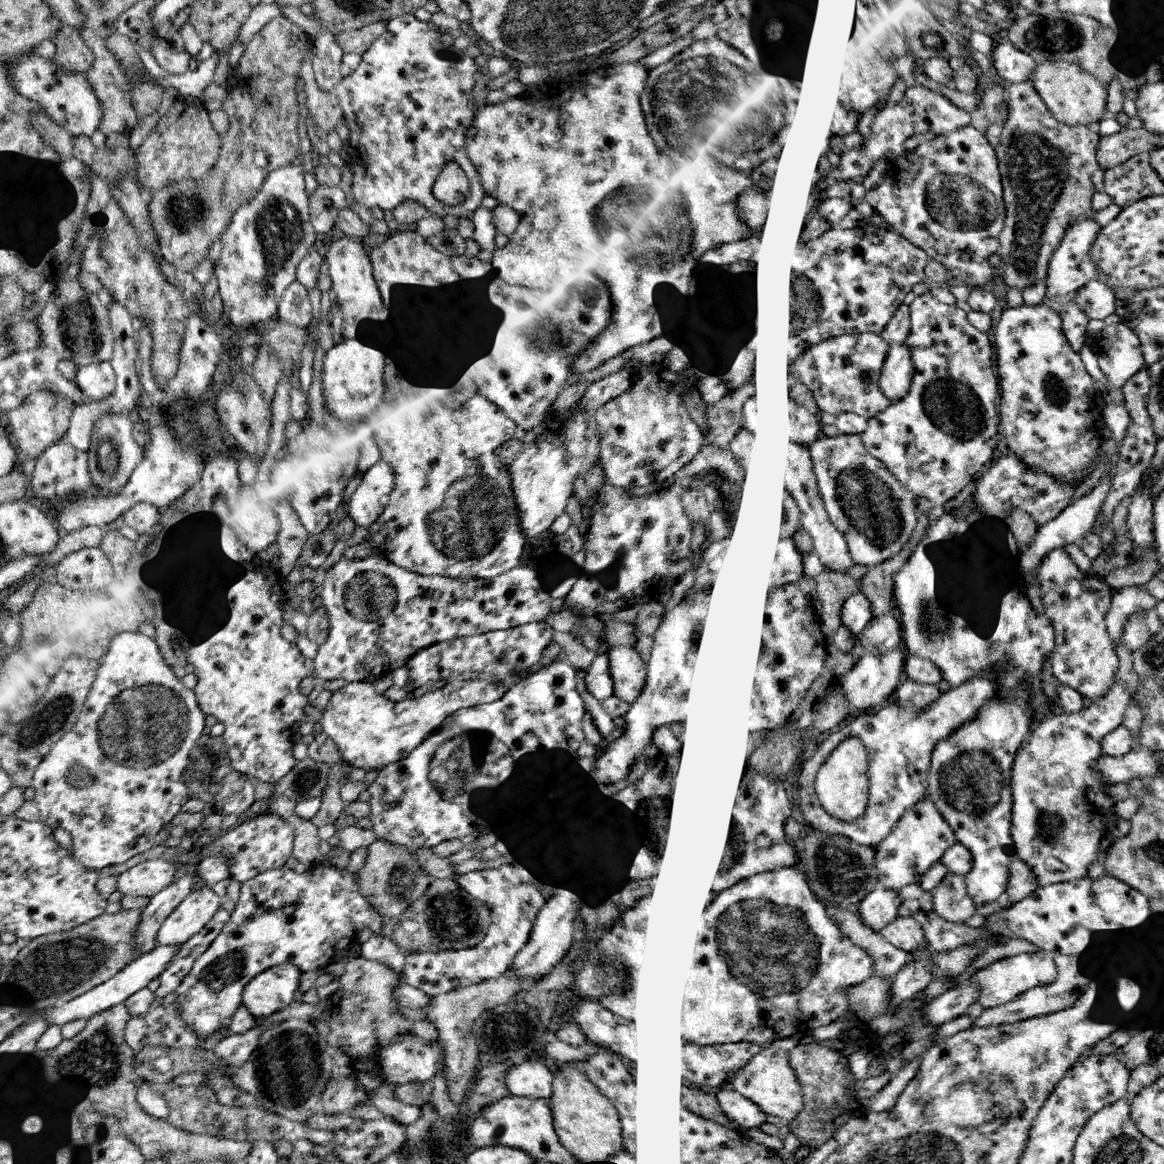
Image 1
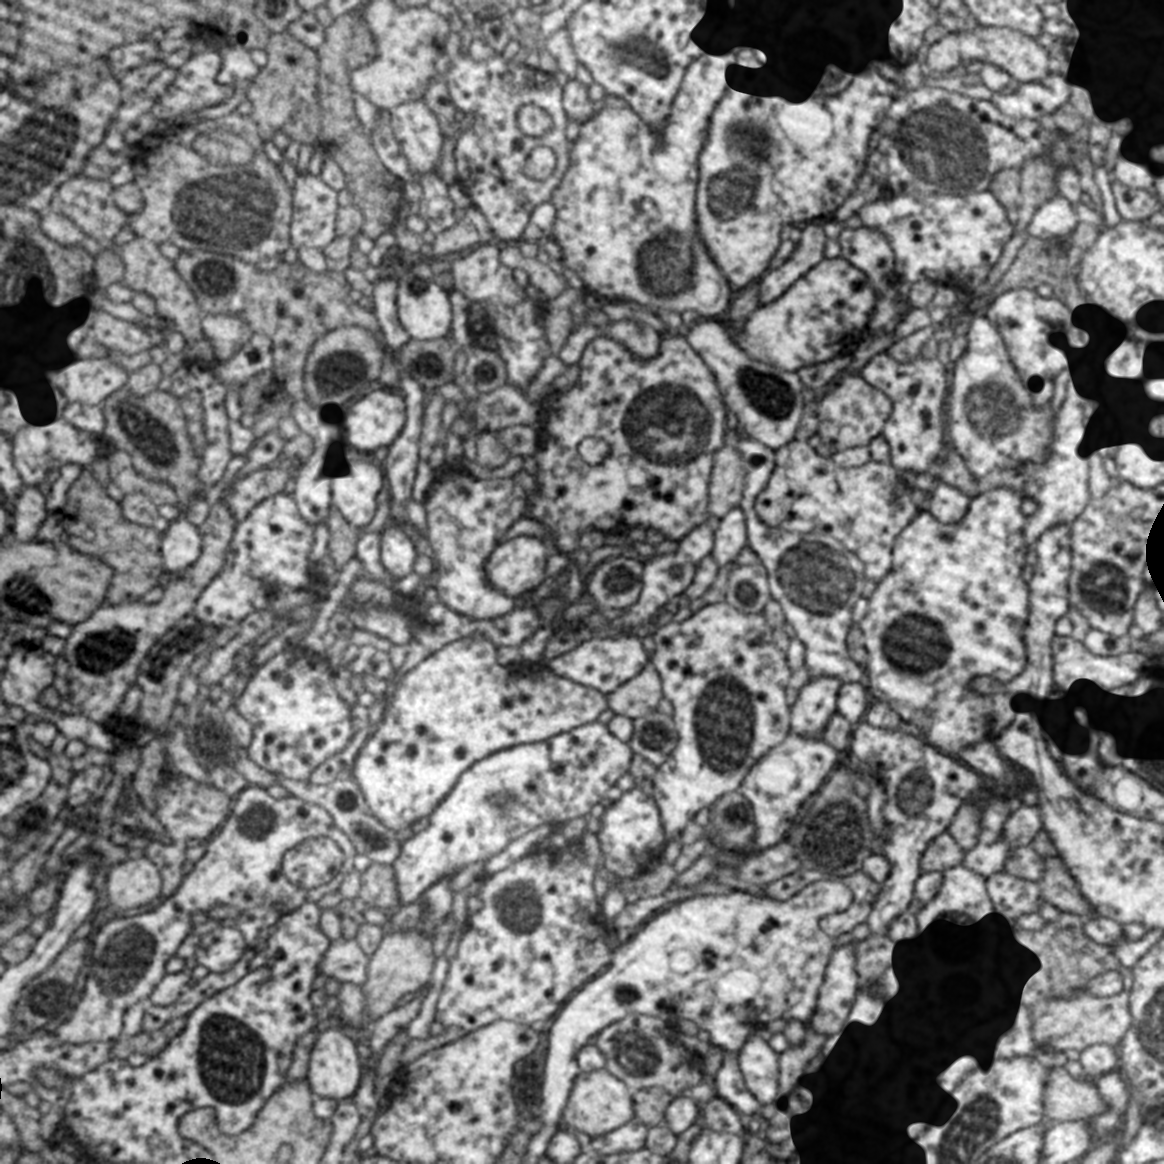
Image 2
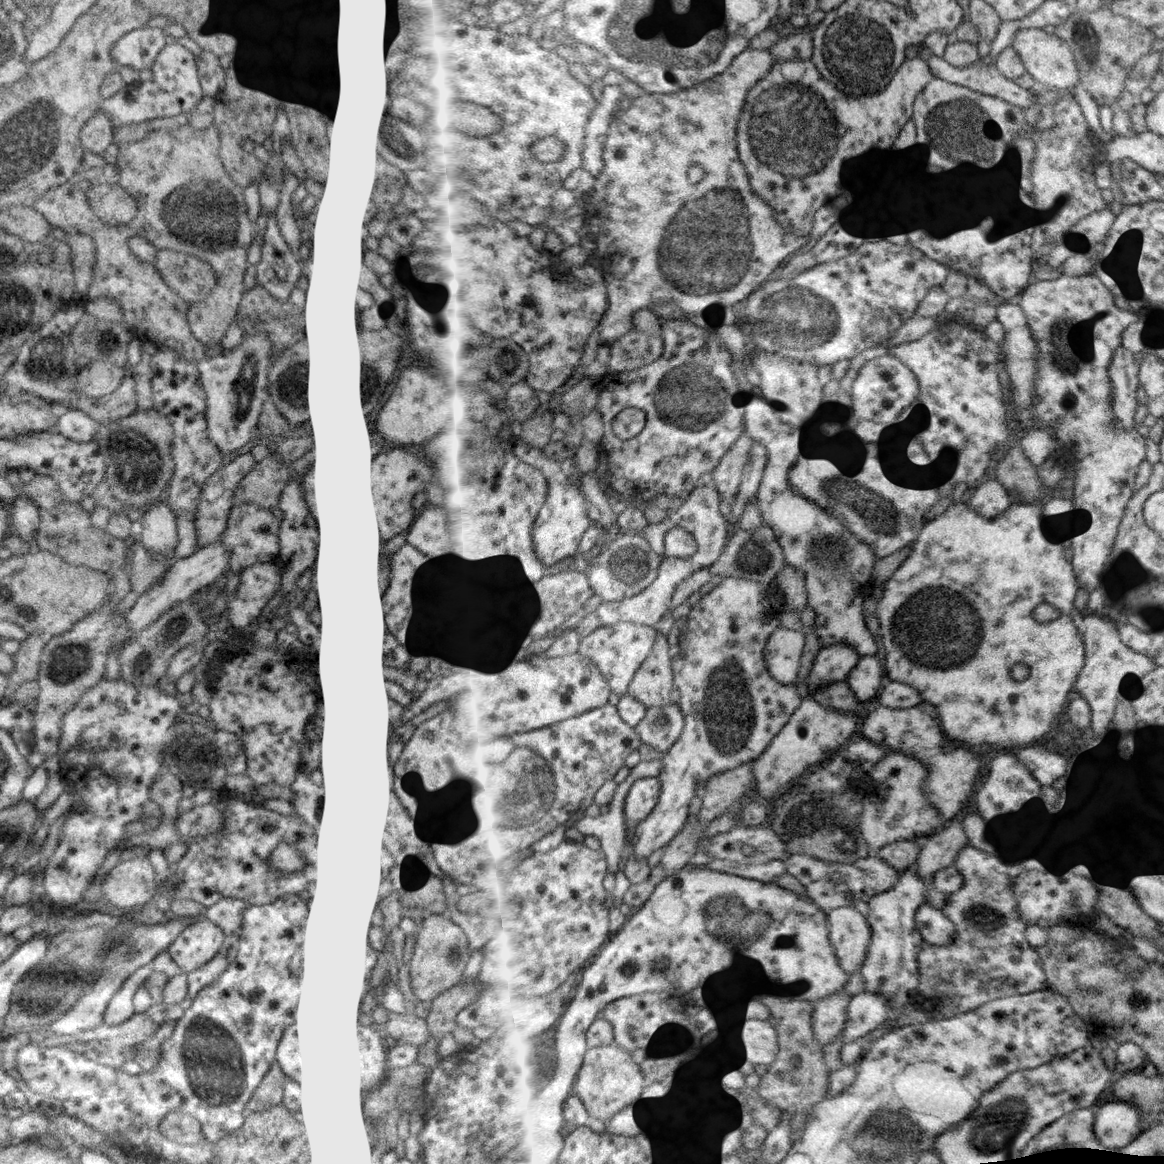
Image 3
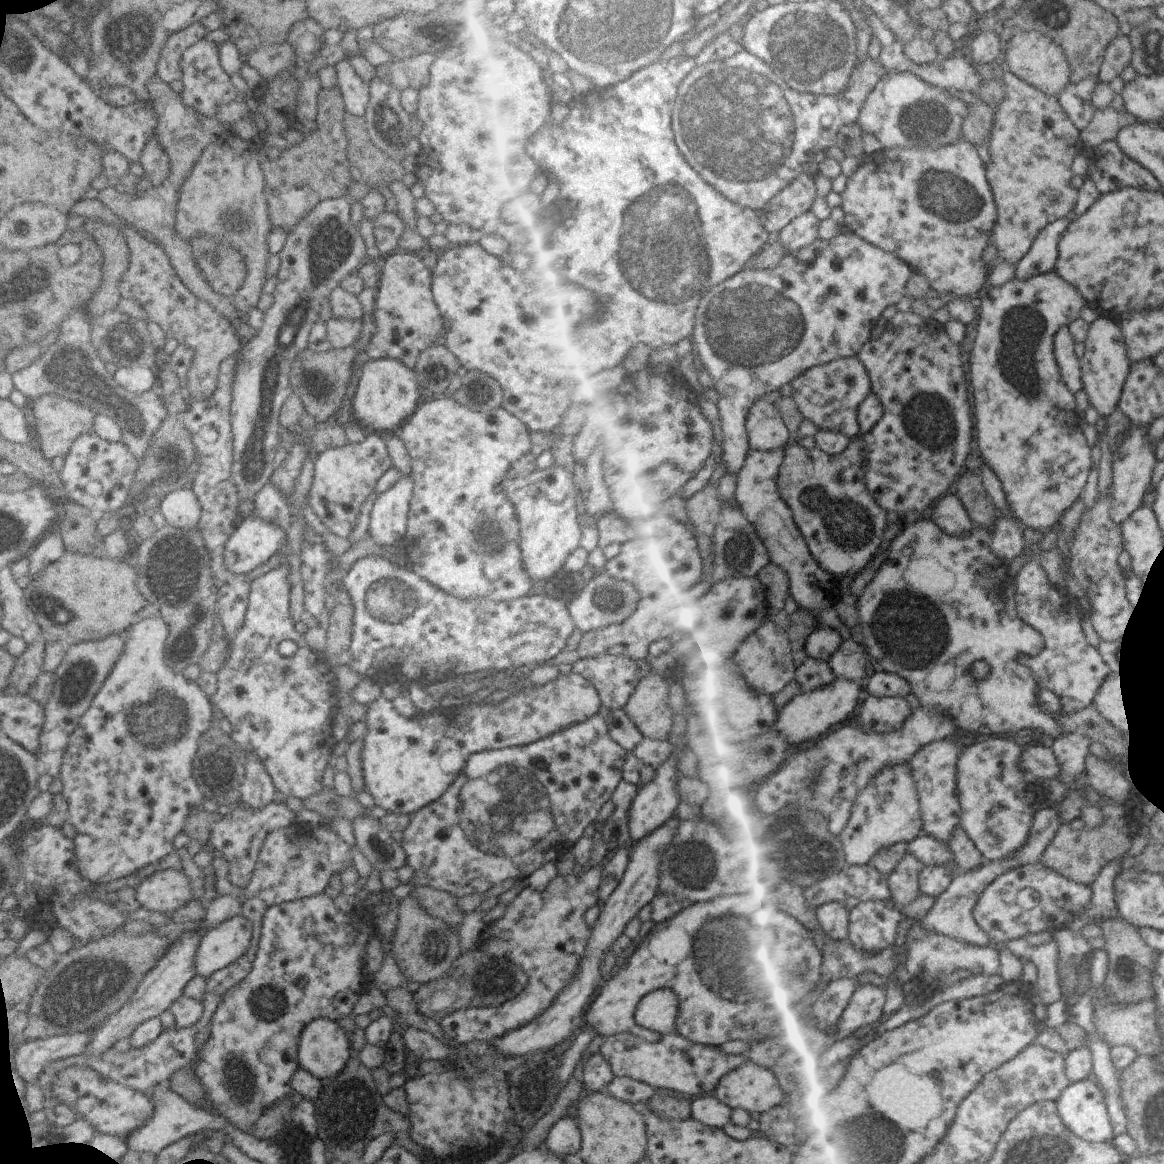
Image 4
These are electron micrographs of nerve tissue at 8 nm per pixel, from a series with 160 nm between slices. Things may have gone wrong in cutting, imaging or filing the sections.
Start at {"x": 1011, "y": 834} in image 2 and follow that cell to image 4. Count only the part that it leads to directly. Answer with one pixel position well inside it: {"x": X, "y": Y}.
{"x": 1071, "y": 750}

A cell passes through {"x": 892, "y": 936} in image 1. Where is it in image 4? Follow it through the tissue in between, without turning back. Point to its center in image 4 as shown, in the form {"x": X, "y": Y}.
{"x": 873, "y": 926}

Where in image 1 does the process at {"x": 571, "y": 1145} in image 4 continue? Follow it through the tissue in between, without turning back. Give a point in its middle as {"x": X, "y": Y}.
{"x": 532, "y": 1079}

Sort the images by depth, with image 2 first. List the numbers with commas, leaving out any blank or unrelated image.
2, 3, 4, 1

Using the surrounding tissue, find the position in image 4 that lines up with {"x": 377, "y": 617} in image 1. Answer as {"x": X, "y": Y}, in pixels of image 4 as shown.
{"x": 398, "y": 629}

